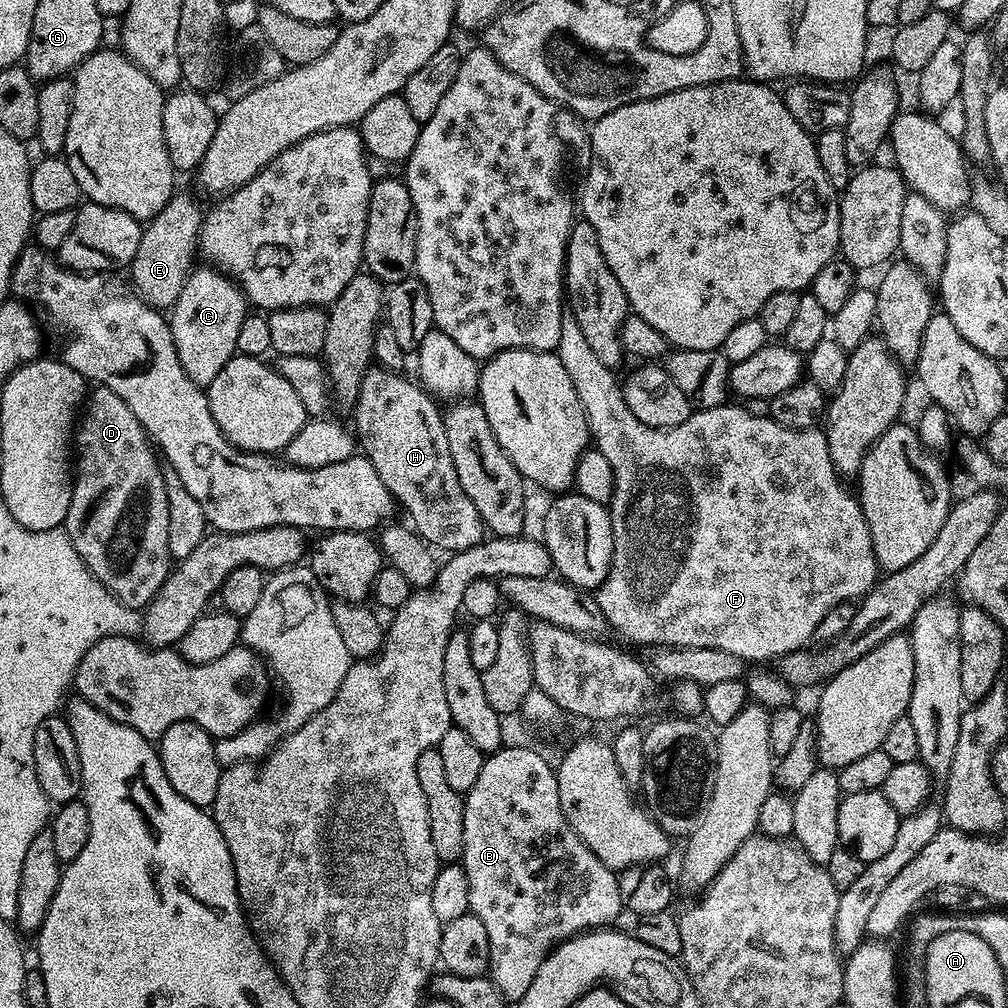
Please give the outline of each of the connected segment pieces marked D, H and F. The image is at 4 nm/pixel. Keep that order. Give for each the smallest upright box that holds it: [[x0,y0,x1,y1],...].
[[62,386,170,610],[354,366,486,554],[554,310,878,662]]

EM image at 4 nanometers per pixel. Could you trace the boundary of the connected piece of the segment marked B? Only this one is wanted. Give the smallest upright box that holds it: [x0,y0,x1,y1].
[462,746,625,1002]

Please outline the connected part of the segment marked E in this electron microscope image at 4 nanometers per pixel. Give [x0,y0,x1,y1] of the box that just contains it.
[130,191,202,310]

